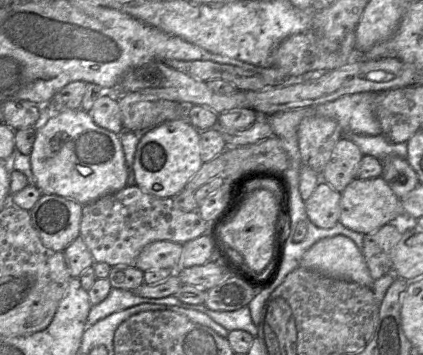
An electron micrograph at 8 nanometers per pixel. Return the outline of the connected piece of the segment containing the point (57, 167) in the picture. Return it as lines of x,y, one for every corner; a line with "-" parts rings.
83,109
63,111
38,129
30,159
36,187
42,194
56,194
75,200
81,205
94,202
127,186
128,169
120,135
97,125

